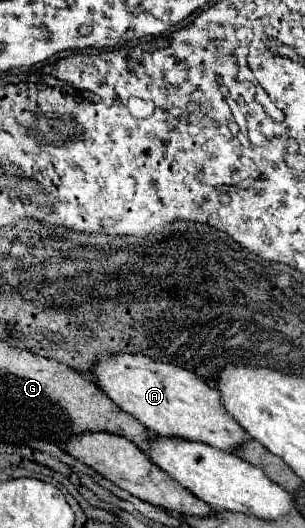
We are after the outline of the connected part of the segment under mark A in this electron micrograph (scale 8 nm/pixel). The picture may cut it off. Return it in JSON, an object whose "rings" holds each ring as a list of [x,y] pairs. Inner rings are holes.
{"rings":[[[105,356],[93,370],[99,388],[115,404],[133,414],[143,426],[159,436],[177,436],[191,442],[203,442],[227,452],[235,452],[247,440],[243,426],[231,418],[221,402],[217,388],[211,388],[197,374],[175,364],[155,362],[147,356]]]}

